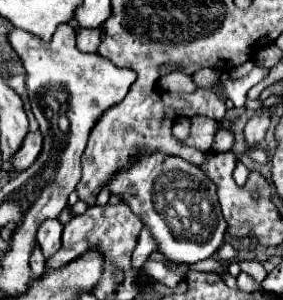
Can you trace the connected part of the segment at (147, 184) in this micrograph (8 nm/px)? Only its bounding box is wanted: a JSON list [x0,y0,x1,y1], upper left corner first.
[107,153,225,263]

